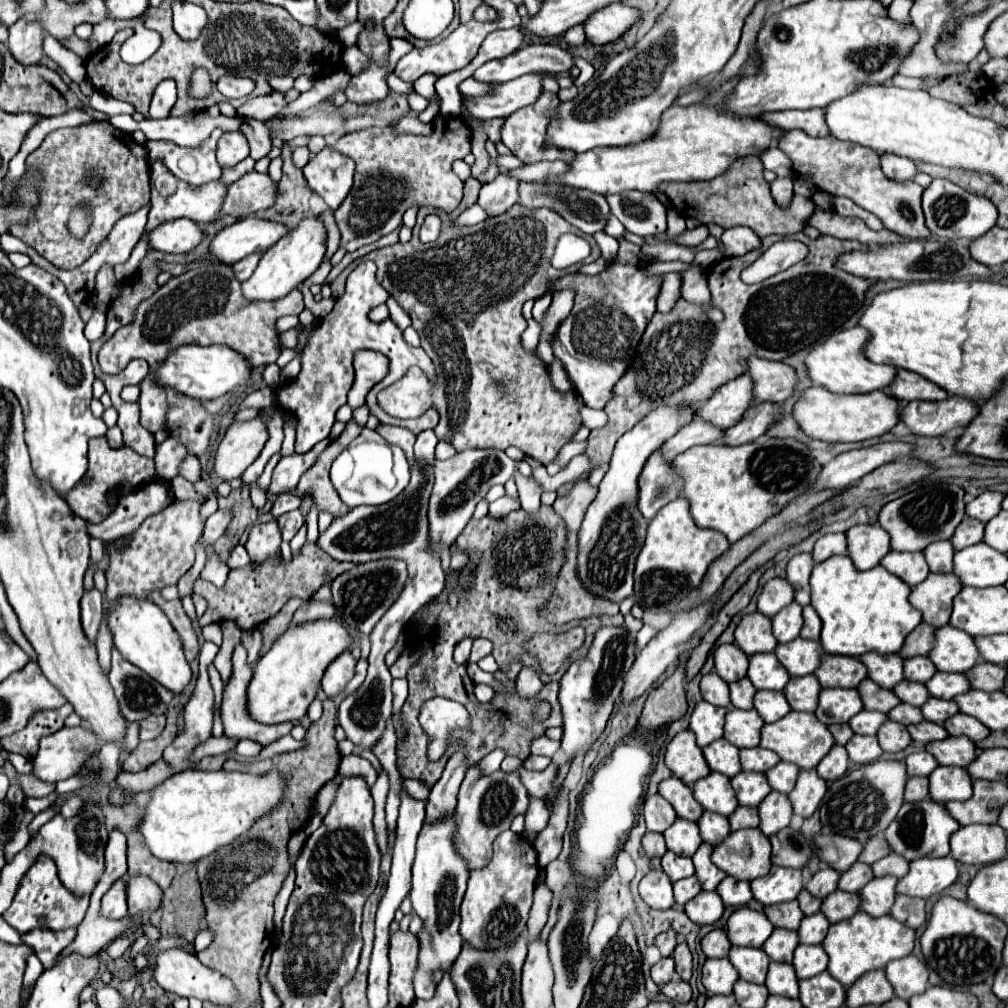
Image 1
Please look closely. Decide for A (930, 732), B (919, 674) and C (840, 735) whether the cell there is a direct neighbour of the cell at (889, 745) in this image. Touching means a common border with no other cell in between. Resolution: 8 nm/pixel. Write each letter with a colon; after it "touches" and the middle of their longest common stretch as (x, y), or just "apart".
A: touches (909, 734)
B: apart
C: apart

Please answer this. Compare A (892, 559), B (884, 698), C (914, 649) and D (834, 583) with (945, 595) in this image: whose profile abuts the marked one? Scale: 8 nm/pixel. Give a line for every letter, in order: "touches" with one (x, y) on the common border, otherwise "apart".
A: touches (921, 581)
B: apart
C: touches (929, 624)
D: touches (913, 605)

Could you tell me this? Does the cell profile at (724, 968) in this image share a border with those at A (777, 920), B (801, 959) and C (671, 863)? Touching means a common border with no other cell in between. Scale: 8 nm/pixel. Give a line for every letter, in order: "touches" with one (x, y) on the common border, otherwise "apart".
A: apart
B: apart
C: apart

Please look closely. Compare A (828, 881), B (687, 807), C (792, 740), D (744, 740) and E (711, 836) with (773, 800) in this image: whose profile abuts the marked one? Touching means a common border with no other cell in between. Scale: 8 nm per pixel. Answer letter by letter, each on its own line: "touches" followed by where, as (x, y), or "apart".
A: apart
B: apart
C: apart
D: apart
E: apart

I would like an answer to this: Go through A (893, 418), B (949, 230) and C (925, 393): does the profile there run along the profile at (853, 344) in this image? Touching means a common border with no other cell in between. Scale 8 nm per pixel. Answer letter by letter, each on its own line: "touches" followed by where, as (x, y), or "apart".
A: touches (848, 393)
B: apart
C: touches (892, 380)

